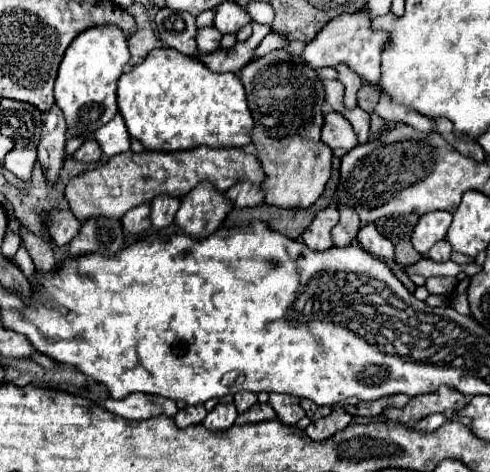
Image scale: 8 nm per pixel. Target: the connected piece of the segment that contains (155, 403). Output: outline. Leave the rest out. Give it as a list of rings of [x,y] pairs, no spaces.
[[[130,394],[130,398],[124,398],[124,400],[108,398],[106,402],[102,402],[102,406],[112,414],[130,418],[130,420],[174,416],[178,412],[176,402],[168,402],[168,398],[148,398],[148,394]]]

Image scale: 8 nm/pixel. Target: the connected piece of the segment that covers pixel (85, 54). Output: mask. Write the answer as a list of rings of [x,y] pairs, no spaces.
[[[92,26],[74,38],[62,58],[54,86],[56,104],[64,110],[68,122],[68,136],[94,136],[94,130],[114,118],[118,112],[116,84],[128,60],[128,38],[118,26]]]

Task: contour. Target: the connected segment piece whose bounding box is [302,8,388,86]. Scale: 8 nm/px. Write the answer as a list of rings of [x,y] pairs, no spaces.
[[[358,10],[350,14],[340,14],[338,18],[330,20],[318,36],[306,46],[304,50],[304,60],[312,68],[324,68],[324,66],[338,66],[346,64],[350,70],[354,70],[362,82],[370,86],[380,84],[380,60],[382,60],[382,50],[388,46],[388,32],[384,30],[374,30],[372,28],[372,18],[368,16],[368,10]]]

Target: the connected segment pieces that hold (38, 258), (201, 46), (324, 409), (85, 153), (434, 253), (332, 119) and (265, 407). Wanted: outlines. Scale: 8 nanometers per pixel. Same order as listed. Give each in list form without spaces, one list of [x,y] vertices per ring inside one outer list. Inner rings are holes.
[[[20,226],[20,238],[22,238],[22,246],[30,252],[32,260],[34,260],[34,266],[40,272],[50,272],[50,268],[58,266],[58,260],[54,258],[54,252],[52,252],[50,244],[44,242],[44,238],[32,234],[24,226]]]
[[[214,26],[198,28],[198,34],[196,34],[198,52],[200,54],[210,54],[212,50],[218,50],[220,48],[220,38],[222,38],[222,34]]]
[[[302,400],[302,408],[304,408],[304,412],[306,412],[306,416],[308,416],[310,420],[318,420],[318,418],[322,418],[322,416],[328,416],[330,410],[332,410],[332,408],[328,408],[328,406],[316,406],[312,400]]]
[[[86,140],[86,142],[74,152],[74,158],[80,160],[80,162],[86,162],[86,164],[98,162],[98,160],[102,158],[102,148],[98,146],[96,140]]]
[[[440,240],[440,242],[436,242],[432,248],[430,248],[430,258],[434,260],[434,262],[446,262],[446,260],[450,260],[450,254],[452,254],[452,246],[448,244],[448,240]]]
[[[330,110],[324,116],[324,126],[322,126],[322,142],[326,146],[330,146],[332,150],[336,148],[344,148],[344,150],[352,150],[358,140],[356,134],[352,130],[352,124],[344,118],[342,112],[334,112]]]
[[[254,404],[250,410],[246,410],[236,418],[236,424],[254,424],[254,422],[264,422],[272,418],[276,418],[276,412],[272,410],[270,404]]]

